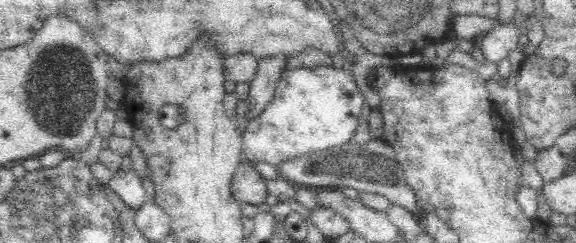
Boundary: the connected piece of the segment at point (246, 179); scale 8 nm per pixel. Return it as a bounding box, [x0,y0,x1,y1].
[229,159,268,205]

